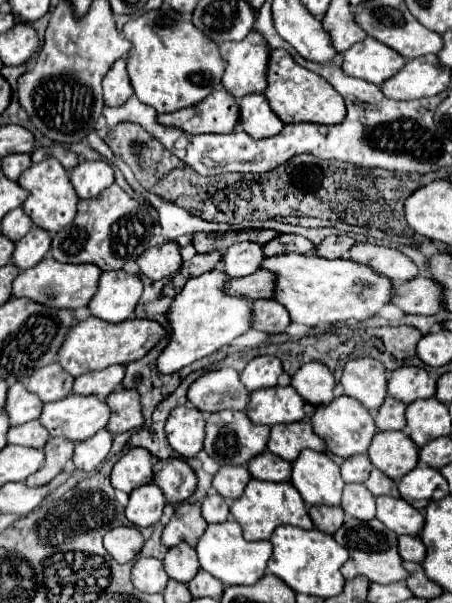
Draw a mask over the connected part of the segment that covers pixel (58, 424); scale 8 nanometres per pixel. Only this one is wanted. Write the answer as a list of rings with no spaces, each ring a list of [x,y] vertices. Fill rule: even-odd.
[[[69,394],[57,402],[49,402],[43,406],[43,412],[39,416],[39,422],[47,428],[49,436],[61,436],[71,442],[83,442],[91,438],[97,430],[105,428],[109,422],[109,408],[107,404],[97,396],[77,396]]]

